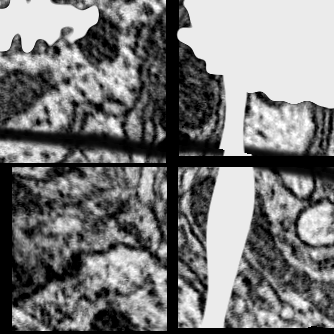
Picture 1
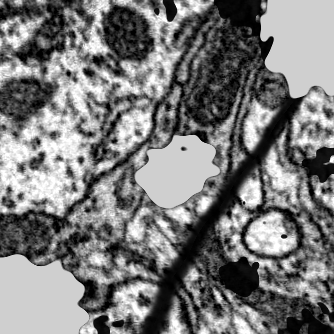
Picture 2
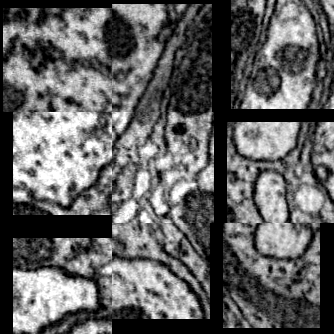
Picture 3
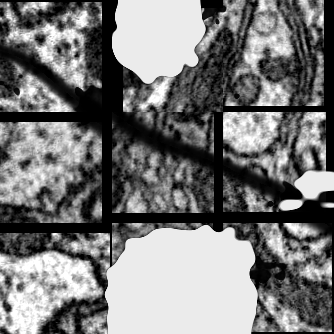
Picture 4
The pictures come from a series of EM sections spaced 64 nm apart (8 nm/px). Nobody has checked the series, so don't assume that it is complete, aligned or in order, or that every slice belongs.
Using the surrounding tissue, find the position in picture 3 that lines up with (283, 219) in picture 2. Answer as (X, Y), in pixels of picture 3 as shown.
(289, 223)

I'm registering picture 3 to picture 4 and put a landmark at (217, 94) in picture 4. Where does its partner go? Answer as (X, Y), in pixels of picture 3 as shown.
(201, 76)

